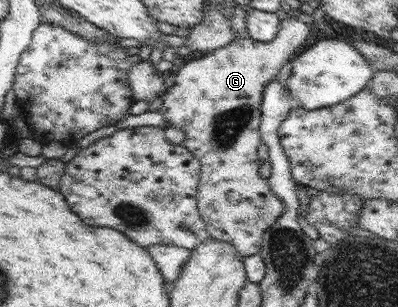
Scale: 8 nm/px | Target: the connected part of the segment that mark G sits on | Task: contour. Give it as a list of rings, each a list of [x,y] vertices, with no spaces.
[[[290,16],[280,21],[280,29],[271,42],[258,42],[248,36],[235,37],[227,46],[216,48],[208,55],[190,57],[183,67],[173,71],[175,84],[163,94],[163,104],[159,110],[165,117],[165,128],[162,129],[169,126],[181,128],[186,136],[182,144],[201,164],[197,208],[206,230],[213,239],[235,246],[243,260],[260,252],[263,235],[273,227],[285,208],[283,201],[271,191],[268,180],[259,173],[262,164],[258,148],[262,143],[260,120],[263,91],[272,78],[278,79],[282,66],[295,56],[295,50],[305,42],[310,27]]]

